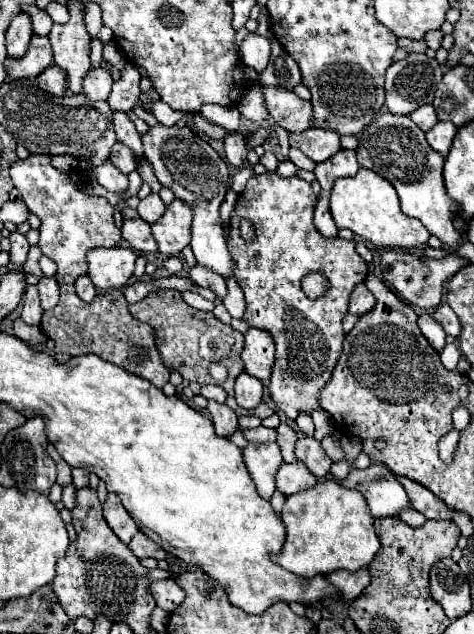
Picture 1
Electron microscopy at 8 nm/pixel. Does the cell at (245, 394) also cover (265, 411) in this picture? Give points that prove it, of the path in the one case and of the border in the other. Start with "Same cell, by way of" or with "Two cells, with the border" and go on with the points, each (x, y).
Two cells, with the border (244, 372), (234, 382), (234, 394), (237, 405), (249, 410), (258, 407), (262, 401)

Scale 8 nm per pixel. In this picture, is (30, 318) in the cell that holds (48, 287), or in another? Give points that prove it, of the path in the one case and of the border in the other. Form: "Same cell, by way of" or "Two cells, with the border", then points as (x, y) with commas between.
Two cells, with the border (36, 285), (38, 287), (40, 304), (44, 311)

